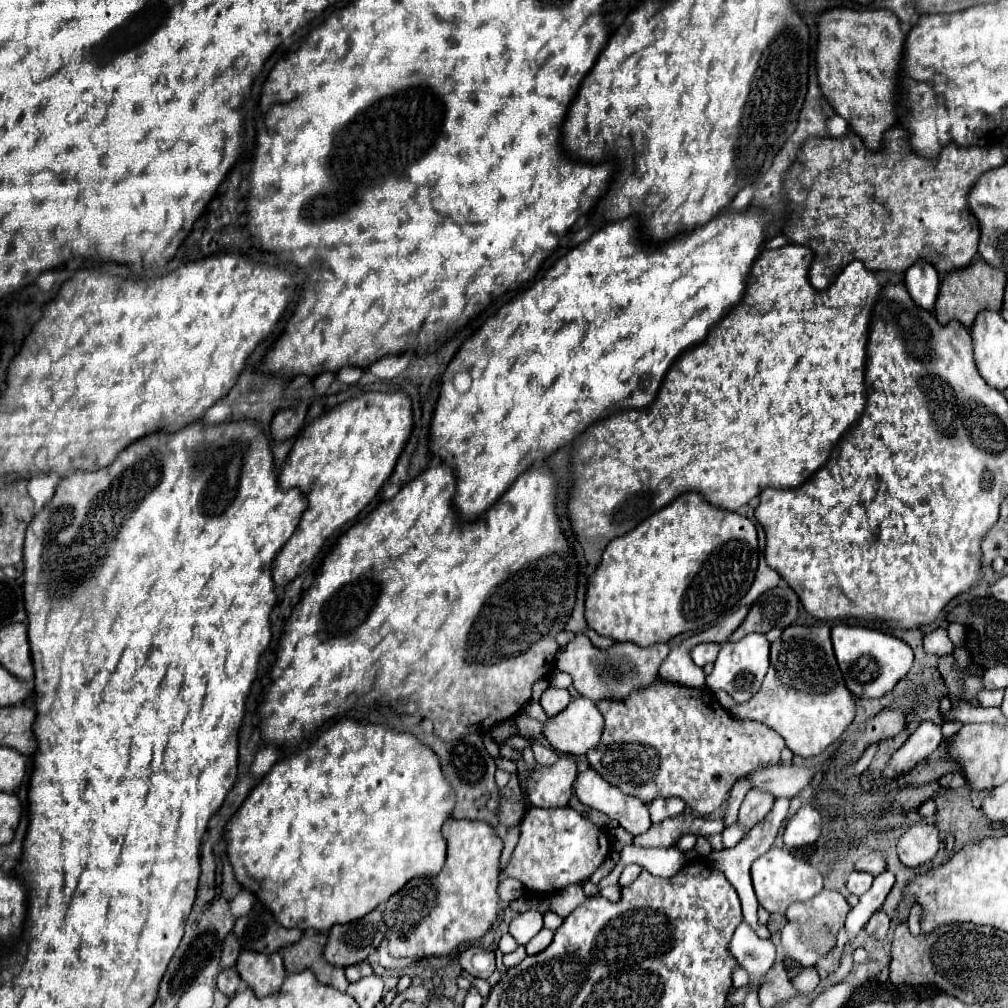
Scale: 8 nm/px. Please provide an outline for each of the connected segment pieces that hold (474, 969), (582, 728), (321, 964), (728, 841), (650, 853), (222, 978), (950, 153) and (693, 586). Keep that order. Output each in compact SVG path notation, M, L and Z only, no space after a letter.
M471 946L459 956L461 968L475 978L489 978L495 972L495 952L481 946Z
M575 698L553 718L547 718L543 736L547 742L565 754L585 754L599 744L603 732L603 716L589 698Z
M305 930L299 942L295 942L293 946L285 946L281 950L287 972L295 974L311 968L321 984L331 984L335 966L321 956L325 944L327 944L327 934Z
M735 822L735 824L727 826L727 830L723 832L723 844L729 848L729 846L737 844L741 840L741 836L743 836L743 828L741 828L741 824Z
M625 846L621 850L621 860L613 868L613 872L598 884L599 890L614 885L615 880L621 876L623 868L627 864L641 864L645 870L657 876L673 876L685 862L685 854L679 852L675 846L671 848L637 848L637 846Z
M225 968L225 970L219 974L219 978L217 978L217 988L219 988L223 994L233 996L233 994L237 992L237 988L239 988L239 982L241 982L241 978L239 978L237 970L235 970L235 968Z
M901 126L893 128L895 130L885 132L883 148L877 152L867 150L861 138L853 132L847 132L841 138L809 138L785 174L783 194L786 192L786 198L795 206L789 210L783 234L789 242L813 250L809 282L817 290L829 288L835 280L833 274L839 274L851 260L861 260L871 272L905 272L917 260L931 262L937 272L951 272L969 266L977 254L981 230L977 218L967 206L967 192L971 188L969 184L975 184L981 174L1005 164L1001 148L957 148L949 144L937 158L927 160L909 148L905 130L897 130Z
M697 492L681 494L635 530L607 544L585 594L587 624L615 642L635 642L639 646L669 642L683 632L713 624L737 606L753 584L757 558L757 530L749 518L711 506Z

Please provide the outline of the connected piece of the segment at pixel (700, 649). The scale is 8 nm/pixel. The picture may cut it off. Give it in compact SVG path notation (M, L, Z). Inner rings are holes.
M699 644L697 648L693 648L691 658L697 666L703 668L707 662L715 662L715 658L719 654L719 648L721 648L719 644Z

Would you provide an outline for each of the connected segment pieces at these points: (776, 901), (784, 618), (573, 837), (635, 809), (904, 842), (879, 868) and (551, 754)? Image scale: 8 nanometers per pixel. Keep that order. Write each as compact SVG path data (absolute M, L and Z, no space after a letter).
M771 848L767 854L755 860L751 866L751 876L753 876L753 888L757 894L757 900L767 912L785 914L789 904L809 900L811 896L823 890L821 872L809 862L795 858L787 848Z
M779 584L777 588L767 590L749 610L743 624L729 636L731 642L741 640L749 632L769 632L775 626L791 626L797 620L797 606L799 598L797 594L785 586Z
M529 808L521 822L521 836L513 850L507 876L517 878L531 892L557 892L587 880L607 858L609 838L573 808Z
M593 768L579 772L573 788L577 798L585 806L595 808L607 814L609 818L617 820L619 826L623 826L633 836L649 830L651 820L649 820L647 806L639 798L623 794L617 786L611 786Z
M913 824L909 826L897 842L899 860L905 866L921 866L937 854L939 848L939 832L929 824Z
M871 852L871 854L867 854L867 856L863 856L863 858L857 860L855 870L871 872L873 876L877 876L877 874L881 874L885 870L885 866L887 866L885 864L885 854L883 852Z
M533 742L533 752L535 752L535 760L539 762L539 764L555 764L557 762L557 752L553 750L553 748L549 748L549 746L545 746L545 744L541 744L541 742Z

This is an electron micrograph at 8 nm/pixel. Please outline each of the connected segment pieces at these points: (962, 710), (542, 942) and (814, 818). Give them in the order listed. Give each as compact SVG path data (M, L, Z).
M961 700L957 706L953 706L943 720L959 720L963 724L967 722L995 722L995 724L1005 724L1005 716L999 712L999 708L981 708L981 706L971 706L967 700Z
M543 928L537 936L533 936L533 940L525 946L527 948L527 954L537 954L539 950L545 950L549 944L551 944L551 940L553 940L553 930L547 930L547 928Z
M805 806L801 808L785 826L783 840L789 848L801 848L815 844L823 830L823 816L817 808Z

